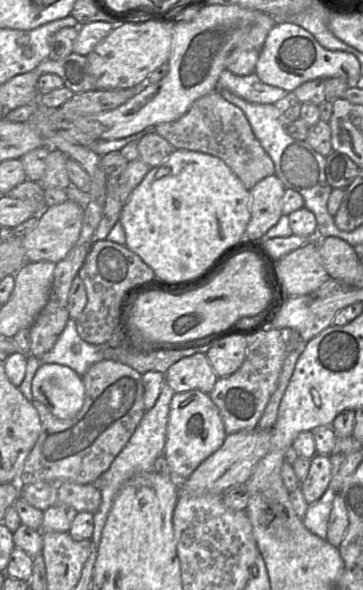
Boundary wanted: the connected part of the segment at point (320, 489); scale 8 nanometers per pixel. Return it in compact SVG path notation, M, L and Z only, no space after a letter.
M316 454L311 460L306 479L300 483L303 496L308 504L316 502L325 493L331 480L330 455Z

